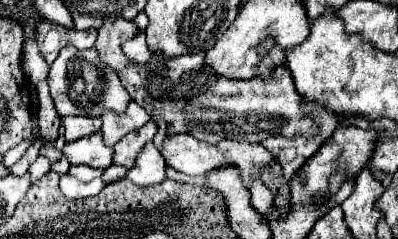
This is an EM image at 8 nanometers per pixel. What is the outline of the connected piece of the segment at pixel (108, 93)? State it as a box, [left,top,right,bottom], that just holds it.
[47,48,131,116]

